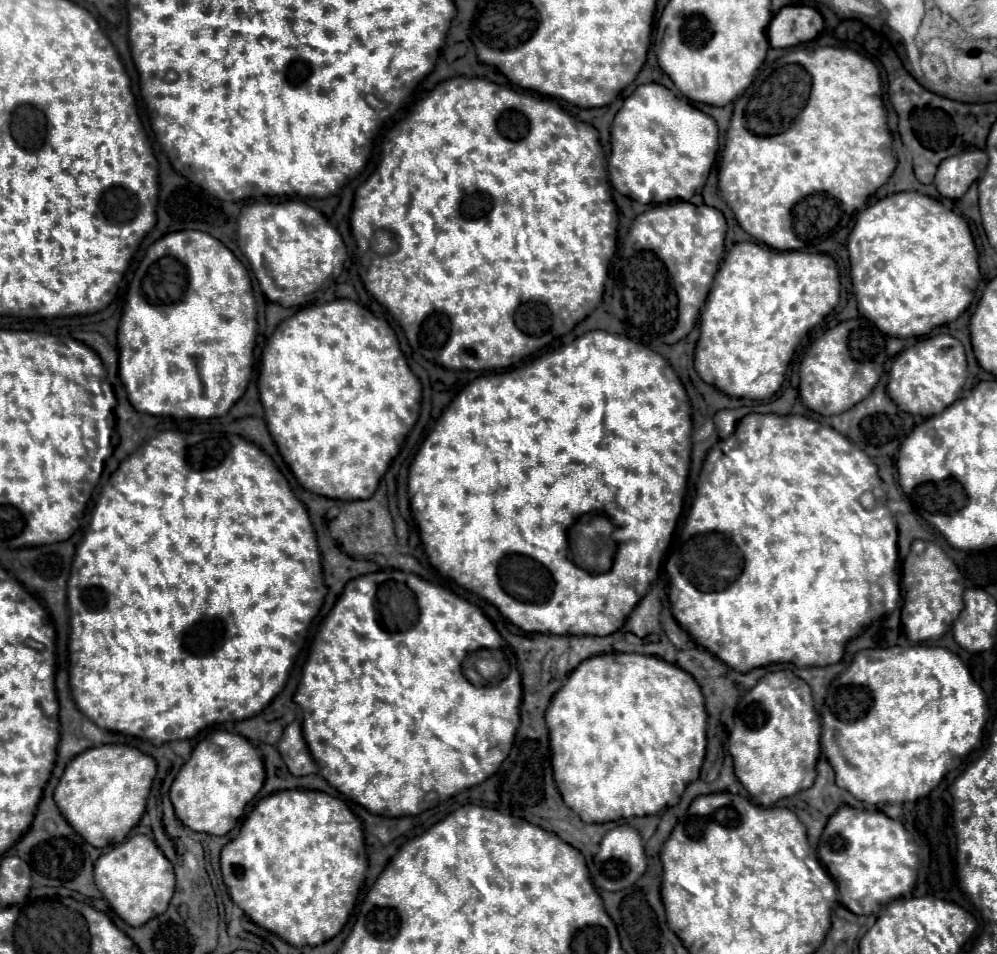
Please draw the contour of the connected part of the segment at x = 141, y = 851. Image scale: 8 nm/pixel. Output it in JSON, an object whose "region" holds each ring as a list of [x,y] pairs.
{"region":[[[136,834],[96,860],[94,882],[124,922],[130,926],[142,926],[168,908],[174,894],[174,866],[148,836]]]}

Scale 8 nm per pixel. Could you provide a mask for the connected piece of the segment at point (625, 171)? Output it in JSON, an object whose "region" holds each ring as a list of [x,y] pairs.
{"region":[[[662,84],[638,86],[612,122],[610,184],[640,204],[690,200],[708,178],[718,152],[716,122]]]}

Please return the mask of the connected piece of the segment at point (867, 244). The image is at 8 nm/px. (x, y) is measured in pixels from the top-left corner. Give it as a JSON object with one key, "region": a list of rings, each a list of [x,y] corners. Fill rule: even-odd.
{"region":[[[898,192],[898,194],[890,194],[882,200],[878,200],[874,206],[868,206],[866,210],[862,210],[856,216],[856,226],[852,228],[850,236],[848,236],[848,254],[850,254],[850,276],[852,276],[852,288],[856,294],[858,312],[863,318],[868,318],[870,322],[874,322],[878,326],[880,332],[888,334],[888,336],[898,336],[898,338],[910,338],[910,336],[924,336],[928,334],[932,328],[948,324],[952,320],[956,320],[972,302],[974,298],[974,290],[978,286],[980,280],[980,270],[978,270],[978,252],[970,234],[970,228],[966,224],[966,220],[958,214],[954,214],[952,210],[944,208],[938,200],[924,196],[920,192]]]}

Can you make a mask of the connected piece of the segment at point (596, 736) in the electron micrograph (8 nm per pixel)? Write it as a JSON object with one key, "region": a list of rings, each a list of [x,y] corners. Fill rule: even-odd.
{"region":[[[600,654],[584,660],[568,678],[568,682],[554,694],[552,704],[546,710],[550,748],[552,748],[552,770],[556,786],[564,798],[564,804],[572,808],[584,822],[614,822],[618,818],[632,816],[652,816],[664,808],[676,806],[682,792],[694,780],[698,780],[706,754],[706,708],[700,686],[694,678],[680,670],[674,664],[668,664],[662,658],[644,656],[644,654]]]}

